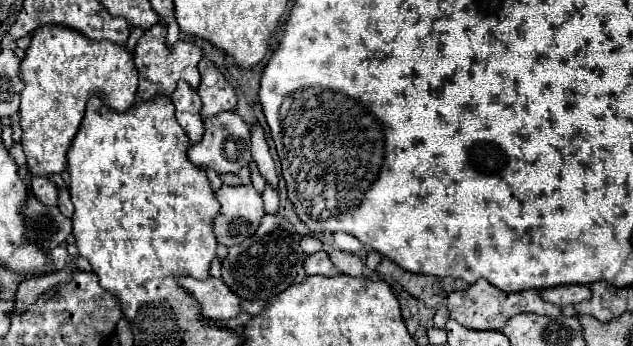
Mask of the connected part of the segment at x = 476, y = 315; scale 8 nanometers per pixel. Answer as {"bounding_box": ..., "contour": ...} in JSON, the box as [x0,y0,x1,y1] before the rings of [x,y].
{"bounding_box":[446,280,562,330],"contour":[[[478,280],[476,284],[472,284],[468,290],[464,292],[454,292],[448,294],[446,298],[446,306],[450,310],[450,318],[454,318],[456,322],[460,322],[466,328],[472,330],[502,330],[502,326],[506,326],[506,322],[518,314],[524,312],[534,312],[534,314],[544,314],[544,316],[560,316],[562,310],[550,302],[542,302],[540,298],[540,290],[528,290],[528,292],[502,292],[496,286],[492,286],[486,280]]]}

